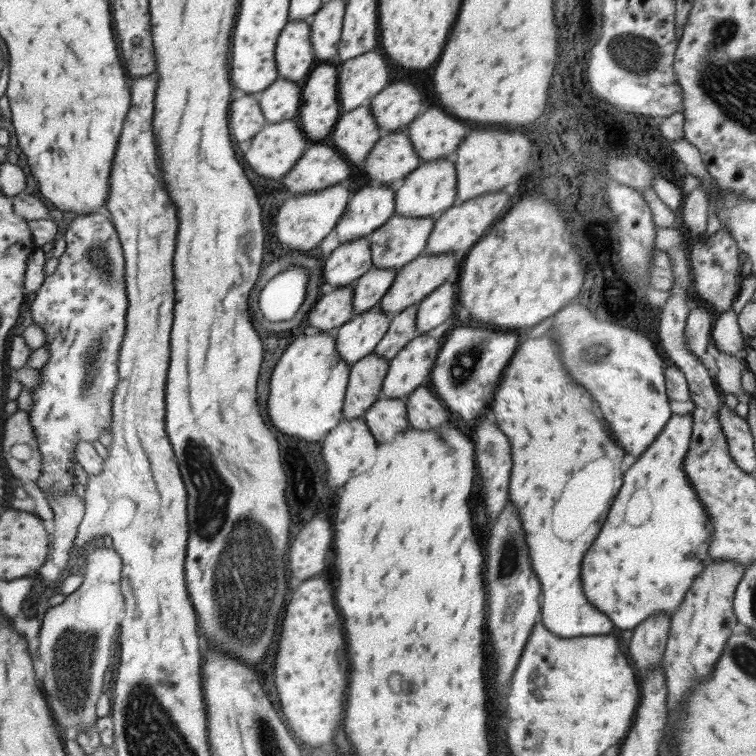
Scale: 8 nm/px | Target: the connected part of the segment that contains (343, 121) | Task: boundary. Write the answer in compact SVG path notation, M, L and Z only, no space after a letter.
M367 103L341 112L329 136L333 148L347 163L358 165L364 162L369 150L379 141L381 135L382 132L378 129Z

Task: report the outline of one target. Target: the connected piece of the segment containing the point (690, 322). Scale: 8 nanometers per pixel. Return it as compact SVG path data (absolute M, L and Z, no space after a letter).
M701 302L700 306L689 310L685 319L683 329L685 345L697 357L697 360L701 362L705 353L705 346L707 346L707 340L711 338L709 337L711 324L713 324L713 314L710 314L709 307L705 307L703 302Z

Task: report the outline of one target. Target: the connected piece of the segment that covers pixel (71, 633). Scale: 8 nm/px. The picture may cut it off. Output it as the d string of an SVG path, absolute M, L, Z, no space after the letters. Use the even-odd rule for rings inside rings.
M95 548L86 556L83 582L65 600L49 608L41 620L37 654L45 667L41 690L55 725L67 736L91 728L97 720L95 704L101 694L103 676L109 666L111 636L124 616L120 591L121 558L113 548ZM60 724L60 725L59 725Z

